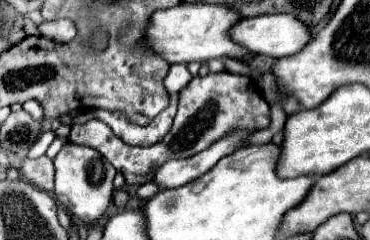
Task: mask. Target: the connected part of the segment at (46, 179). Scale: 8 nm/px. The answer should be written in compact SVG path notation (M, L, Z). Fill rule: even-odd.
M41 156L37 160L25 158L19 170L37 188L43 188L47 192L53 190L53 160L49 160L47 156Z

